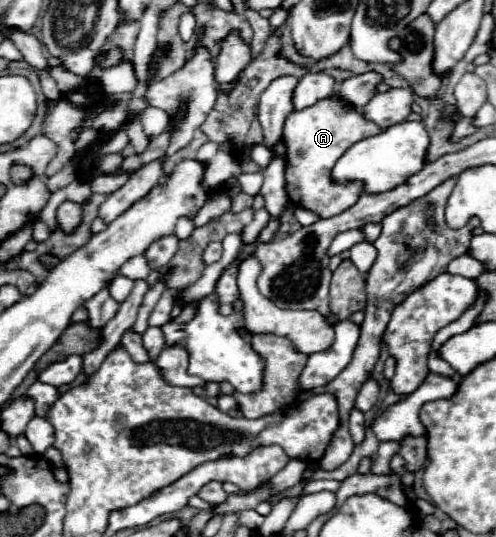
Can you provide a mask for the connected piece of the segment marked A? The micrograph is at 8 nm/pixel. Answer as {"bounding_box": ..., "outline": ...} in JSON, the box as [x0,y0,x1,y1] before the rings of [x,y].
{"bounding_box":[282,96,384,218],"outline":[[[328,96],[310,108],[290,112],[286,116],[282,134],[282,142],[286,146],[286,192],[290,202],[316,212],[320,218],[332,218],[354,206],[356,200],[364,194],[362,184],[334,184],[330,172],[336,160],[350,146],[364,138],[376,136],[382,130],[384,128],[378,128],[378,124],[372,120],[366,120],[358,108],[338,100],[336,96]]]}

